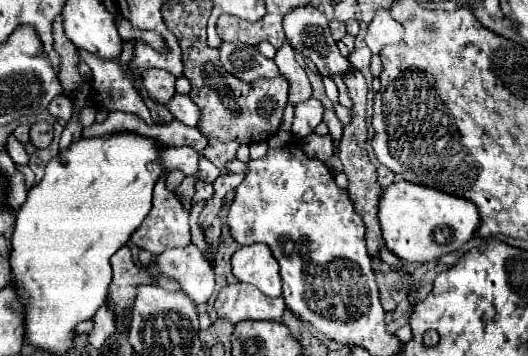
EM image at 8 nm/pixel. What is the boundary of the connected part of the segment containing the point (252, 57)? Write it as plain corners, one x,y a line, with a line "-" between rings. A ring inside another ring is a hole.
223,41
219,47
219,59
221,59
221,65
231,75
239,77
245,83
251,83
261,77
281,75
275,61
263,57
253,45
241,45
237,41
235,43

